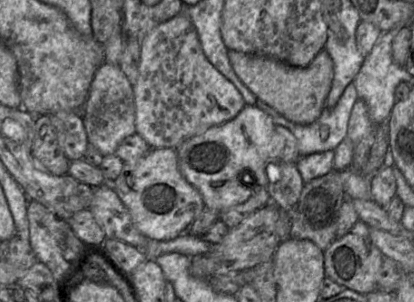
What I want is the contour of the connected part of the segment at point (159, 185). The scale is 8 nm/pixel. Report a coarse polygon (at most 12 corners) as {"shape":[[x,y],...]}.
{"shape":[[177,150],[124,163],[113,189],[148,239],[188,232],[204,209]]}

